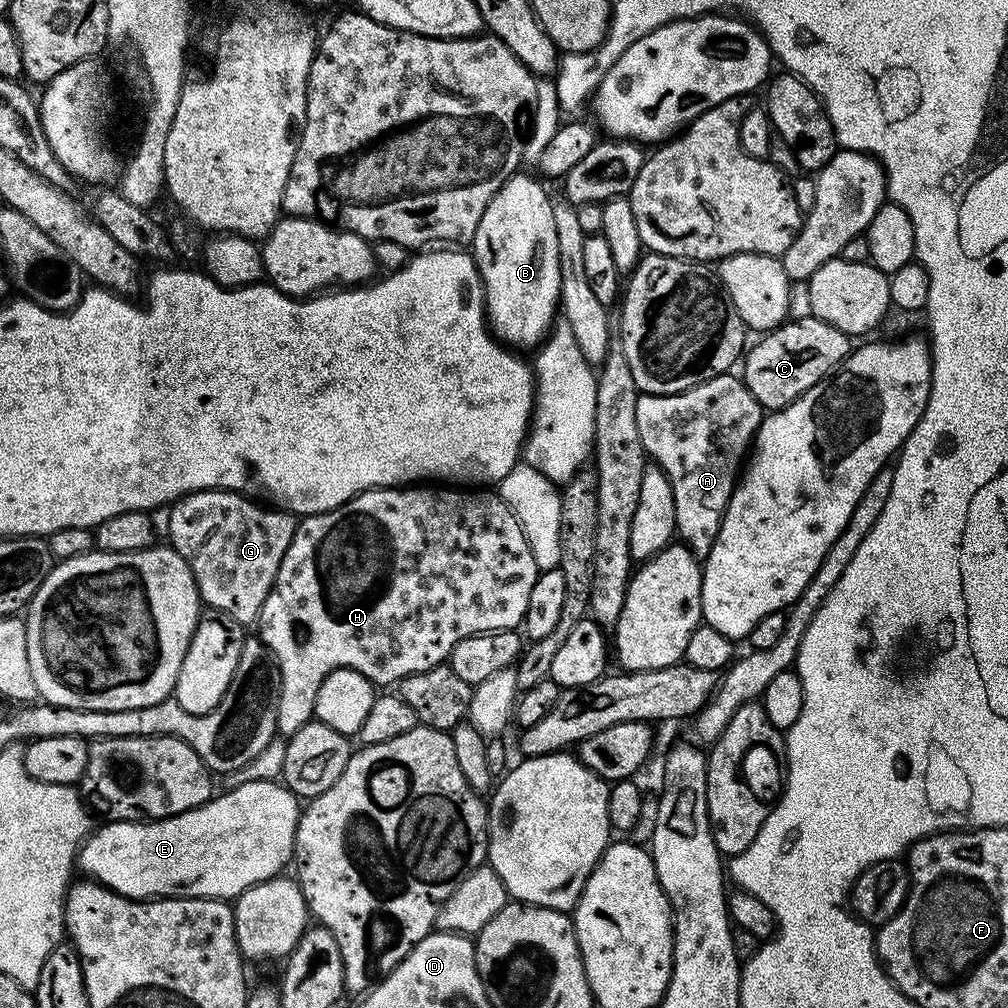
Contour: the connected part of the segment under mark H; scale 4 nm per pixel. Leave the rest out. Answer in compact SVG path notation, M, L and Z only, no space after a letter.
M452 486L374 488L360 493L353 500L347 500L334 510L303 517L297 523L296 533L286 550L286 558L282 558L278 578L262 606L258 621L258 639L271 650L280 671L277 733L284 738L293 736L315 717L318 686L322 686L324 679L334 670L353 668L358 674L372 681L373 685L395 685L410 674L430 670L445 663L451 657L454 646L462 642L462 638L470 638L483 632L519 629L524 623L526 606L530 606L530 590L534 590L537 575L534 554L530 550L530 542L526 542L526 534L518 518L508 509L508 503L492 490L457 490Z

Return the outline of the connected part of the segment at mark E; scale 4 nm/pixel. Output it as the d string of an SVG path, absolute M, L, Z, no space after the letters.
M247 780L229 789L194 810L164 820L104 822L81 844L79 871L132 900L211 898L228 902L255 884L279 877L294 856L301 801L276 780Z

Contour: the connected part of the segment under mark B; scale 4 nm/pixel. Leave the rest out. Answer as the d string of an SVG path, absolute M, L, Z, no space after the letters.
M523 174L509 176L503 188L494 194L490 206L486 206L486 214L482 214L482 222L478 222L478 230L470 245L472 259L480 271L480 281L484 283L484 311L488 327L501 344L516 350L532 350L542 345L558 319L558 309L562 304L560 251L558 234L554 230L552 202L553 197L548 196L547 190L534 177Z

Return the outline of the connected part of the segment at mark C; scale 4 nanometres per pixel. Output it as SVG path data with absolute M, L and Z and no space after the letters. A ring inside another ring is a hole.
M805 314L801 320L785 322L771 332L763 333L756 345L747 349L742 360L744 385L754 394L761 409L769 413L790 406L810 386L820 380L827 380L847 361L850 351L850 337L842 330ZM752 348L752 349L751 349ZM748 356L748 357L747 357Z

